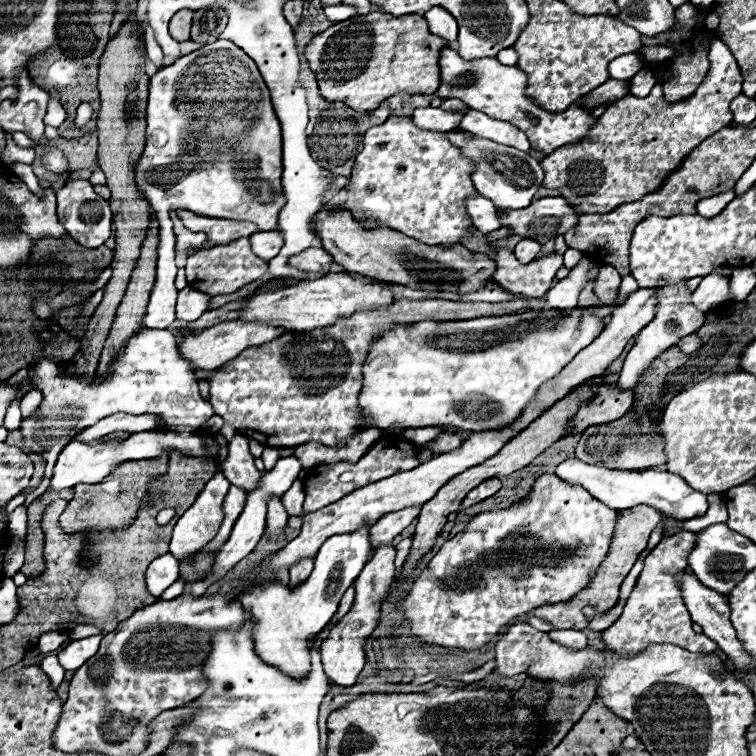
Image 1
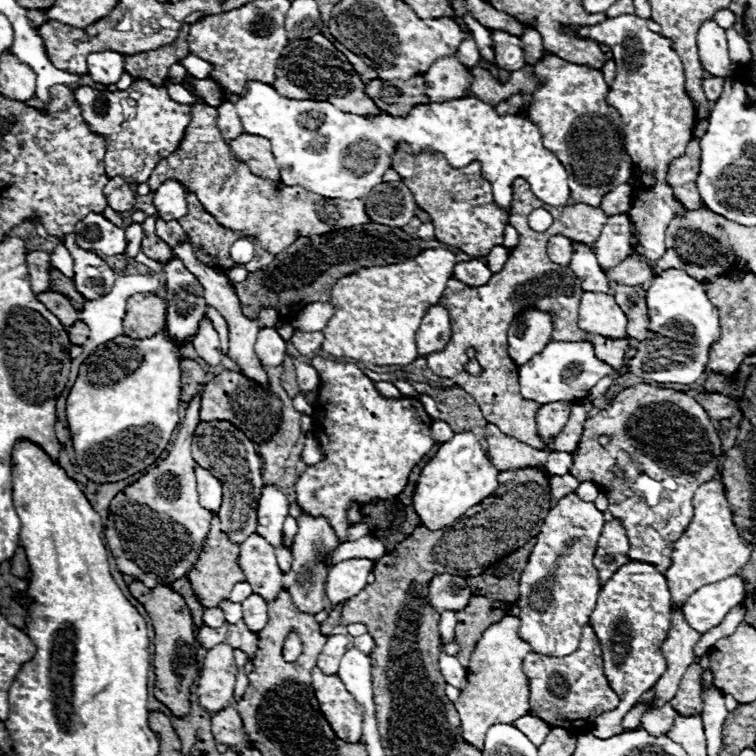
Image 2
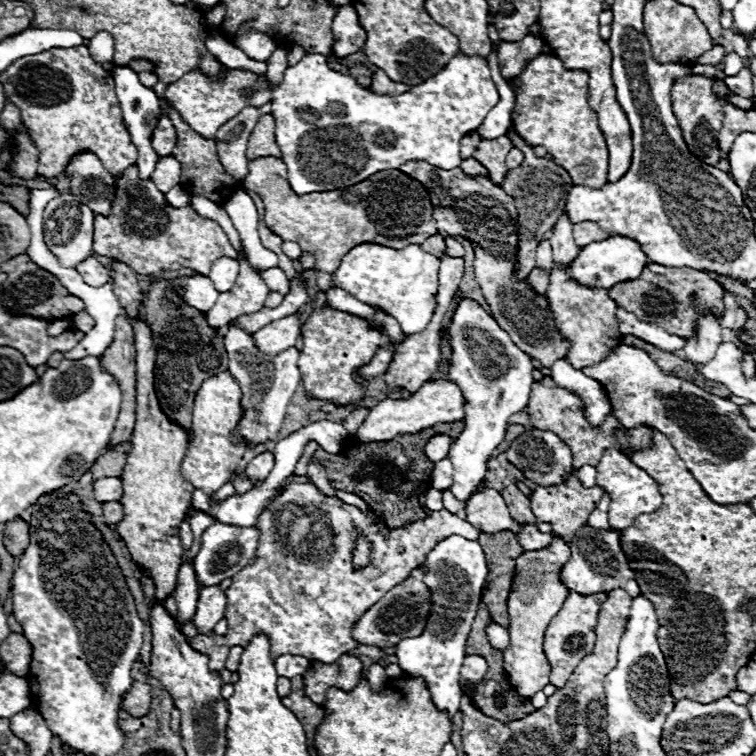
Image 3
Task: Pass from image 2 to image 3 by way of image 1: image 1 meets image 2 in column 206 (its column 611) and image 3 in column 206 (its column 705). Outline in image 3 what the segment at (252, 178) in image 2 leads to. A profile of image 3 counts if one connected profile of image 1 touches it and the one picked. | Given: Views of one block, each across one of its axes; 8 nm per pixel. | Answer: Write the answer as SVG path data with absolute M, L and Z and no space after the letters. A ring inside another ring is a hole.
M224 68L224 70L226 70L226 78L222 82L210 82L204 74L200 74L196 70L196 72L190 72L190 74L184 74L178 82L170 84L168 90L166 90L164 104L178 110L182 120L186 120L186 124L190 124L190 128L194 128L194 132L206 136L206 140L216 140L218 128L226 120L236 116L244 106L264 106L270 100L270 92L264 90L264 88L258 90L256 96L252 96L252 98L240 96L240 90L244 86L248 86L250 82L262 80L256 74L244 72L244 70L230 70L230 68Z

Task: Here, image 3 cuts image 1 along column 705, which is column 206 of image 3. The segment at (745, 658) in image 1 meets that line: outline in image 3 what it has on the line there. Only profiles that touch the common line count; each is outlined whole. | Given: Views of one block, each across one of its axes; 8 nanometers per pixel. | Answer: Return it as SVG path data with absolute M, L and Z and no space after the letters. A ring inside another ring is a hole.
M218 584L202 586L194 614L194 624L200 630L200 634L210 636L216 622L224 616L224 610L226 610L226 590L222 590Z

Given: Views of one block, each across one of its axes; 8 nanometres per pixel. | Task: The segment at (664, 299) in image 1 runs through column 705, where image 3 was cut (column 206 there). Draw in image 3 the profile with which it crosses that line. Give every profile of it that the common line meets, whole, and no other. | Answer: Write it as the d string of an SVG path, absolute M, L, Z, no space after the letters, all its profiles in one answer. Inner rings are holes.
M244 254L240 260L240 274L236 280L236 290L221 293L220 306L213 306L212 310L206 312L206 322L212 328L220 328L222 324L230 324L234 318L242 314L258 312L268 296L268 286L260 278L258 272L254 272Z

